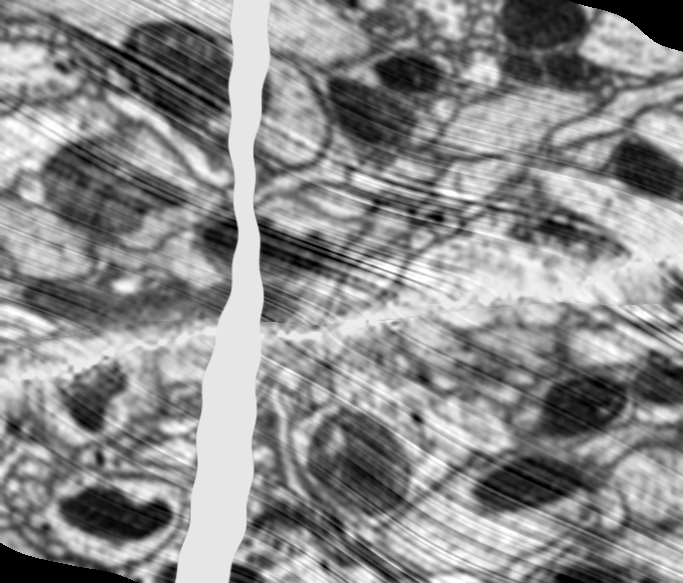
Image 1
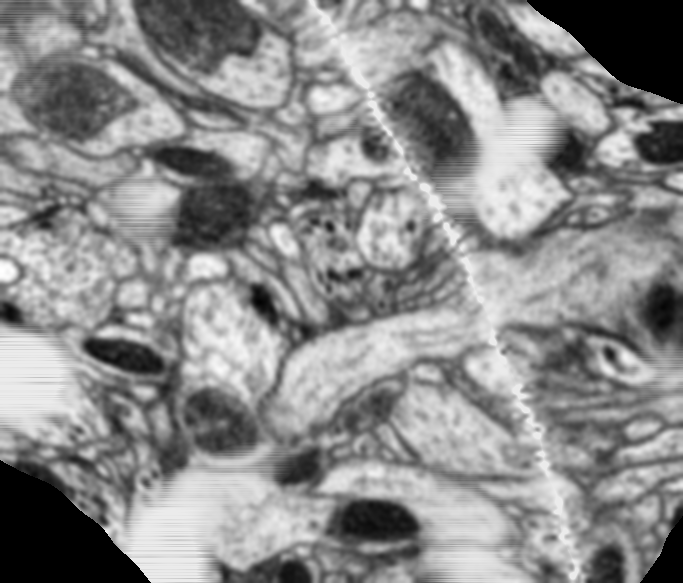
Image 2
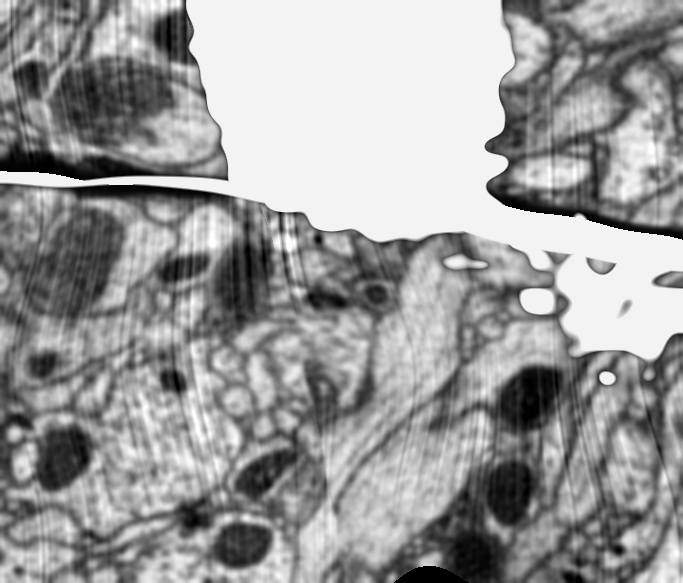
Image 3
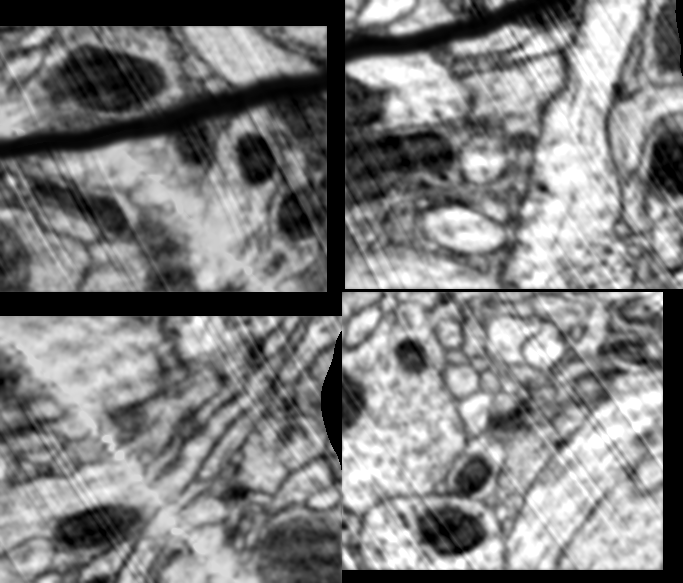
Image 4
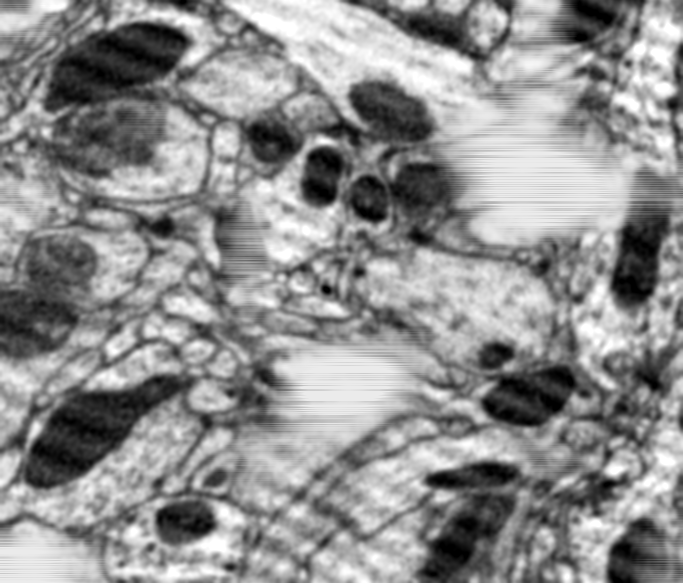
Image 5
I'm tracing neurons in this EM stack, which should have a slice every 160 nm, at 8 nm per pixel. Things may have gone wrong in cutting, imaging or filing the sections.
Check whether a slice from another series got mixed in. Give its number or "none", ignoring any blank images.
none

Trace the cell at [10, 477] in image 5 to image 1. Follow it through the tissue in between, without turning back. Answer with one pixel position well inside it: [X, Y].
[6, 313]

